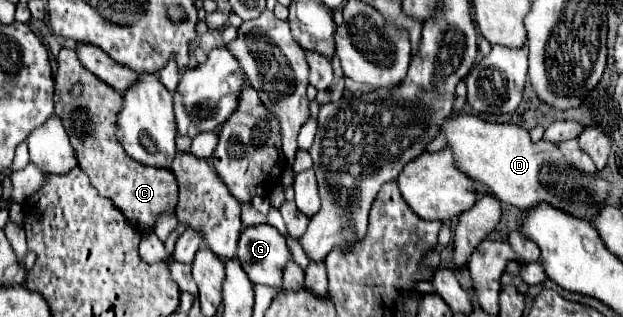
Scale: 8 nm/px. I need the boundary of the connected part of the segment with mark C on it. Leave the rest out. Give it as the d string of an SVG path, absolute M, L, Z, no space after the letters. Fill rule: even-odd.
M60 48L56 62L58 70L54 76L54 114L60 116L64 122L70 144L78 158L78 166L84 170L84 174L88 174L98 194L102 198L112 200L140 234L150 234L154 230L156 218L160 214L172 214L178 206L178 184L172 176L172 170L144 166L132 160L116 142L114 122L122 106L122 94L118 90L88 72L78 62L76 52L72 48ZM76 82L84 84L84 92L82 98L72 100L70 88Z

